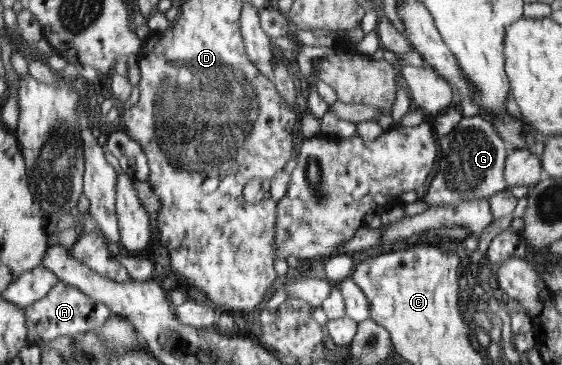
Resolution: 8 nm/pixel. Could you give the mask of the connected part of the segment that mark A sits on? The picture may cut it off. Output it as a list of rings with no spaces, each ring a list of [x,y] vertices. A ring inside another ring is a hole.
[[[62,281],[56,283],[48,295],[32,303],[30,306],[26,307],[25,310],[27,311],[27,325],[30,328],[28,330],[28,339],[34,344],[38,344],[42,341],[52,341],[56,339],[56,337],[60,337],[60,335],[73,336],[74,334],[84,333],[88,330],[98,329],[98,327],[108,319],[111,312],[109,307],[97,303],[93,298],[88,298],[82,291],[73,288],[69,284],[66,285]]]

